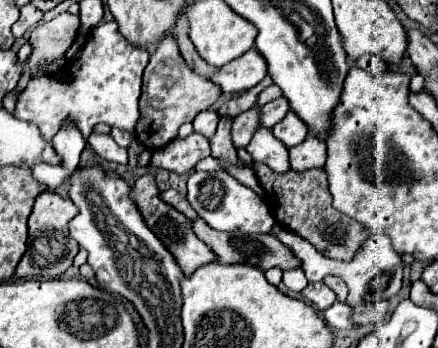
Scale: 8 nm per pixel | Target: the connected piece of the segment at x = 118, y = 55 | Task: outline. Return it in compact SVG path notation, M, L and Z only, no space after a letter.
M106 22L96 26L88 34L82 56L68 66L66 80L58 80L56 76L32 78L24 92L16 102L16 118L26 122L36 122L44 138L52 140L64 118L76 120L87 140L92 128L100 122L108 126L116 126L126 132L136 130L136 122L140 122L140 88L142 88L142 72L148 64L150 54L132 46L120 32L116 22Z

